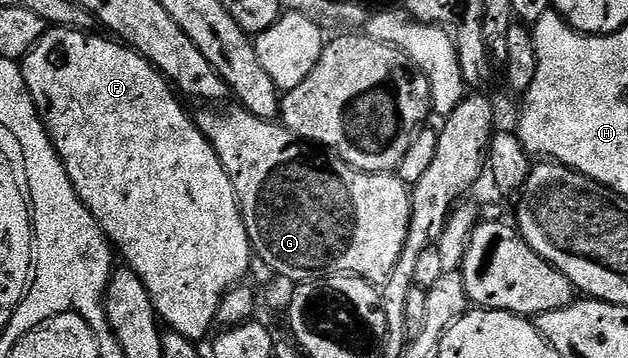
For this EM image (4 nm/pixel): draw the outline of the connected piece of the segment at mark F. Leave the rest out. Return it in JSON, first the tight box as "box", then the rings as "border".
{"box":[22,27,254,342],"border":[[[49,27],[39,44],[34,45],[22,61],[24,81],[32,96],[32,101],[36,103],[36,109],[40,111],[40,119],[43,120],[44,127],[48,130],[48,137],[52,140],[56,153],[60,155],[66,166],[66,174],[78,198],[88,207],[90,214],[94,214],[94,218],[100,223],[100,229],[108,237],[108,242],[118,253],[119,259],[121,256],[124,259],[121,261],[127,267],[132,268],[134,274],[138,274],[138,278],[142,278],[152,299],[152,305],[156,308],[157,317],[171,331],[182,334],[193,342],[200,342],[200,339],[211,330],[212,324],[217,323],[216,315],[222,298],[234,285],[241,283],[247,277],[244,275],[247,274],[252,260],[254,261],[252,243],[240,213],[240,204],[236,201],[236,191],[218,154],[212,149],[212,143],[200,133],[200,127],[190,112],[188,116],[187,110],[176,101],[177,93],[173,91],[168,81],[139,52],[107,35],[104,35],[105,37],[96,35],[92,32],[75,32],[72,28]]]}

